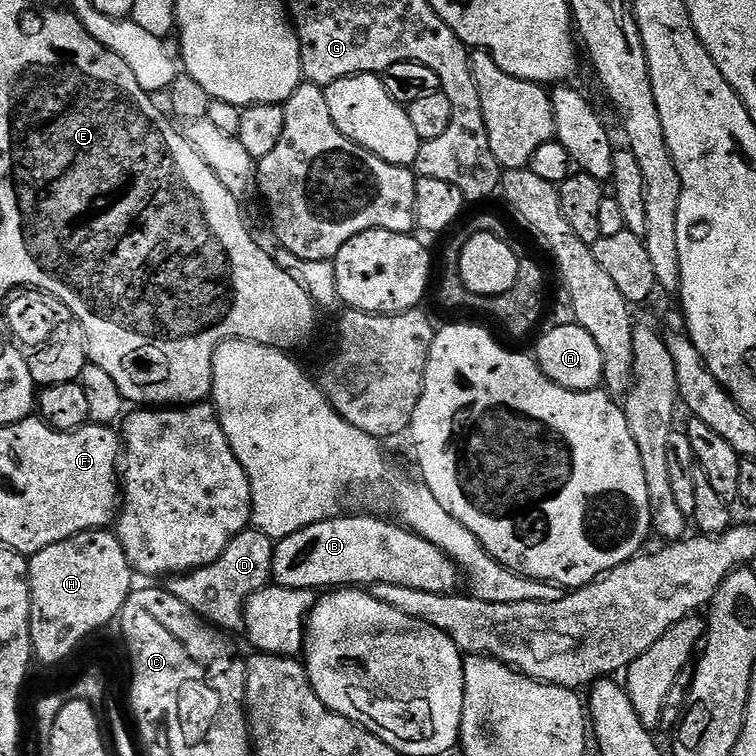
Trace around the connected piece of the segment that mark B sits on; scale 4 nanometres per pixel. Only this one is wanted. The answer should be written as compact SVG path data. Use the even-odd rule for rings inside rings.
M345 514L336 516L332 520L323 520L317 524L306 526L302 530L298 530L298 534L290 534L286 538L275 541L276 549L274 550L274 558L272 559L272 580L281 588L307 588L309 590L335 590L345 586L371 586L374 584L393 584L394 586L410 586L414 590L426 590L430 594L452 594L457 591L456 588L462 584L462 573L452 559L446 554L442 554L442 550L438 550L438 546L434 546L434 542L430 542L426 538L422 538L417 532L411 531L399 523L391 522L387 524L387 519L381 518L376 514L363 514L364 516L352 516L356 514Z

